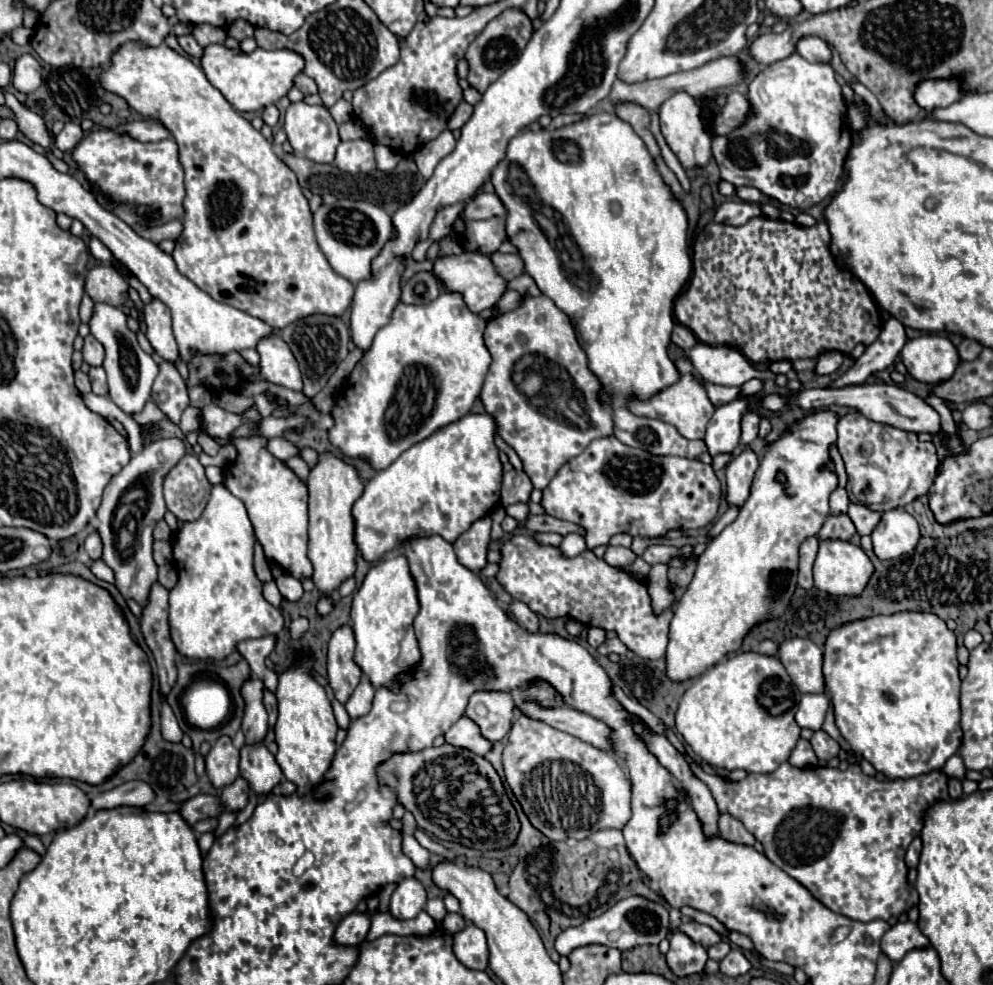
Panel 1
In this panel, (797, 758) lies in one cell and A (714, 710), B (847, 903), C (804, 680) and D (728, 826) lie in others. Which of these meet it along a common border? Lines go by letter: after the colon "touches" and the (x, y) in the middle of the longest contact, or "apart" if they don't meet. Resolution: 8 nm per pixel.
A: touches (792, 749)
B: touches (802, 768)
C: apart
D: apart

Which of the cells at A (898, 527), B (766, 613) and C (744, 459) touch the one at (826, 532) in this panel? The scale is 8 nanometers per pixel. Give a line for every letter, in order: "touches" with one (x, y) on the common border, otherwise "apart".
A: apart
B: touches (821, 525)
C: apart

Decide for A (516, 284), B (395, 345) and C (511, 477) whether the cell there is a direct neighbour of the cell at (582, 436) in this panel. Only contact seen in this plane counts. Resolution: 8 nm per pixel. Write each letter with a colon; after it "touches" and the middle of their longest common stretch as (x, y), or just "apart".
A: touches (532, 296)
B: touches (490, 356)
C: touches (528, 478)

